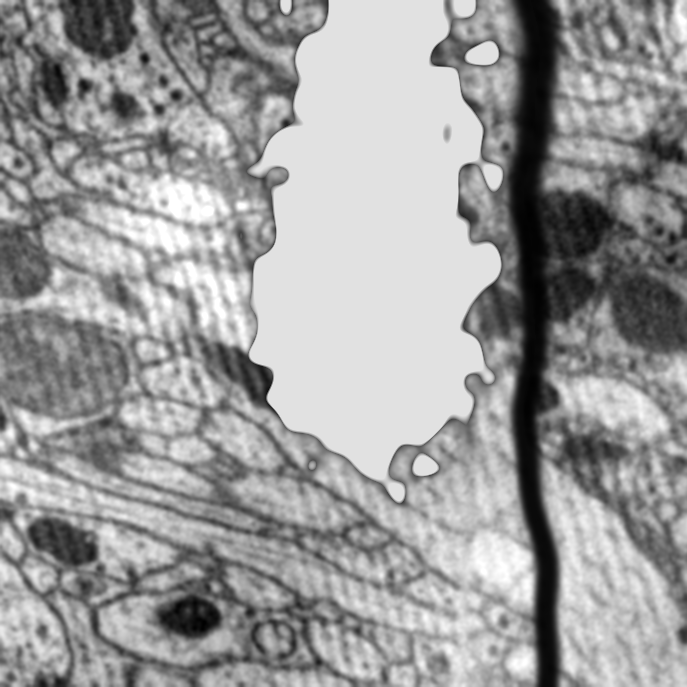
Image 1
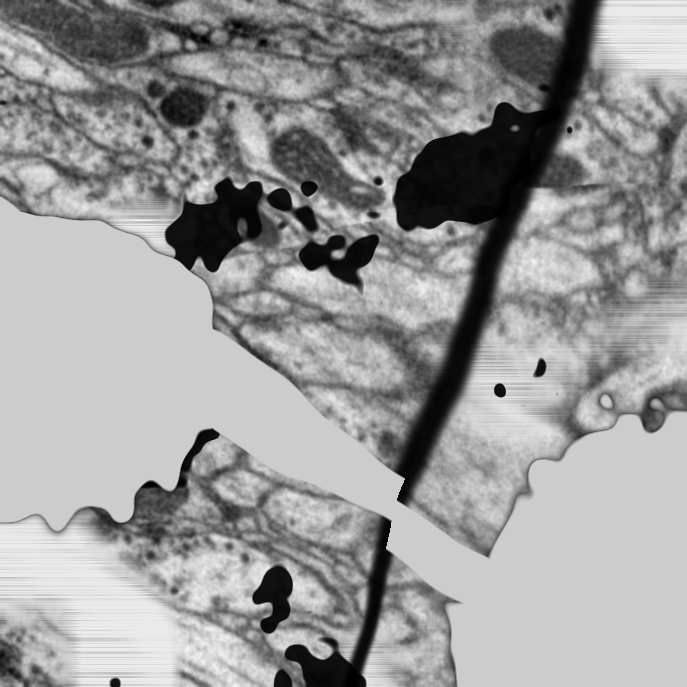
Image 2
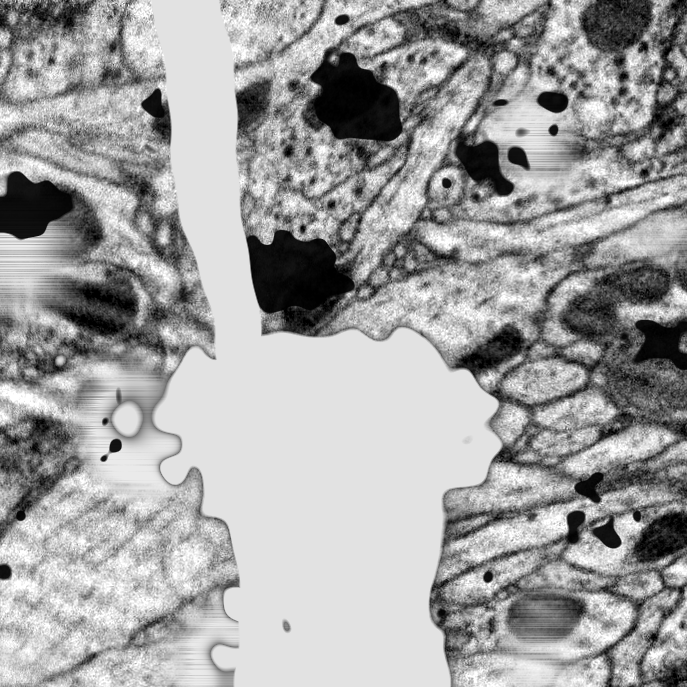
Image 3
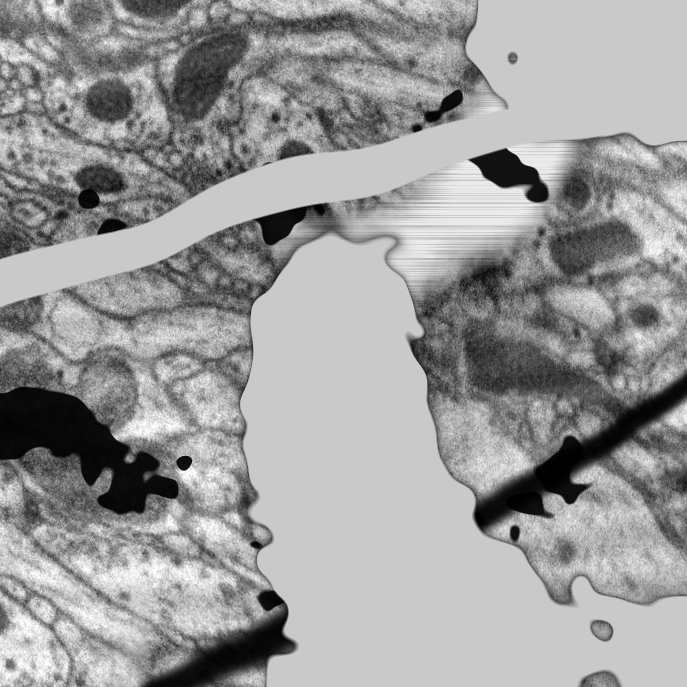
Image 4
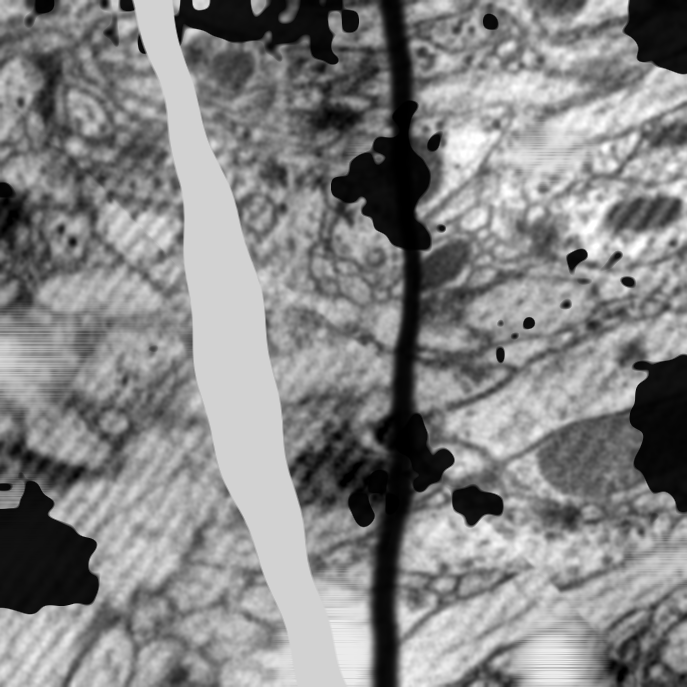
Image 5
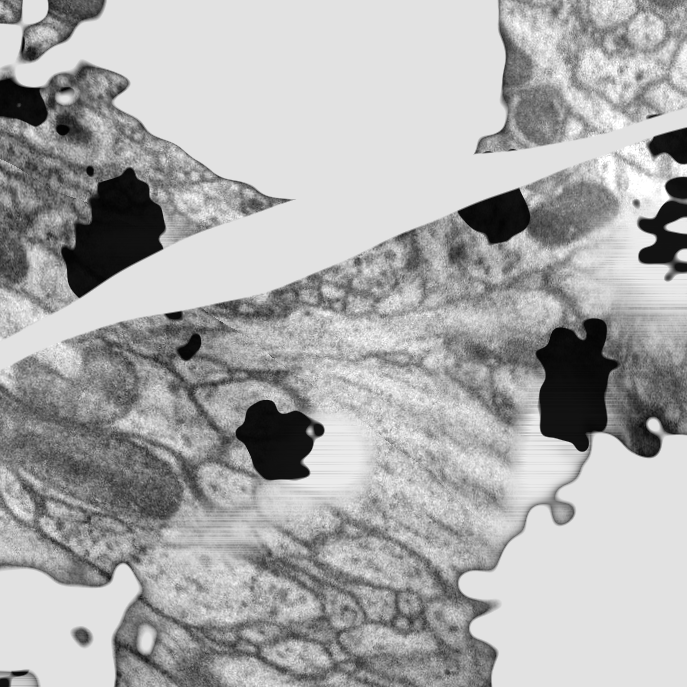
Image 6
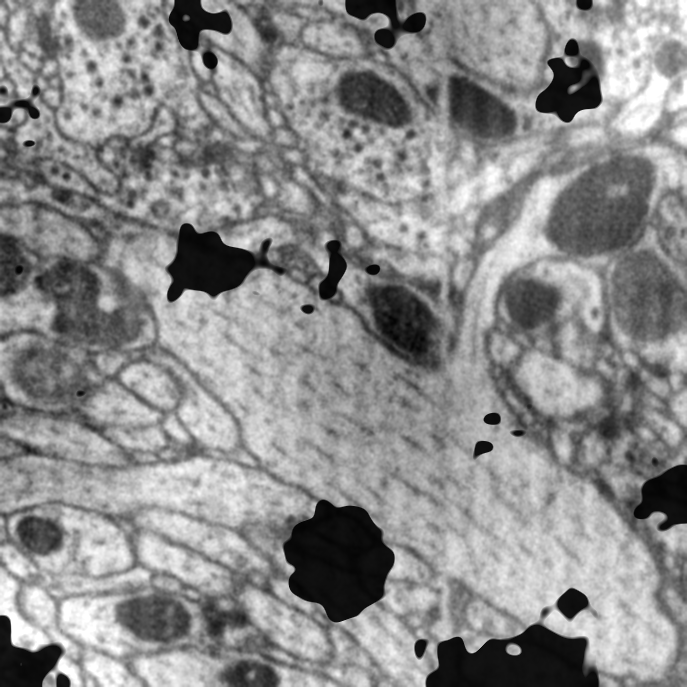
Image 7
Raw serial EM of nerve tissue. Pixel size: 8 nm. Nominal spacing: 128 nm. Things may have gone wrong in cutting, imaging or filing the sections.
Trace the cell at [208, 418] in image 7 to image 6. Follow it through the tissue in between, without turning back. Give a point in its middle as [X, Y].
[300, 513]

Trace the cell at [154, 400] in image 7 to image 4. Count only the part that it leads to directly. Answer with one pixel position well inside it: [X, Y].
[214, 401]

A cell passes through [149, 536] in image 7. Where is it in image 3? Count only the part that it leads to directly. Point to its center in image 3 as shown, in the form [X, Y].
[477, 586]

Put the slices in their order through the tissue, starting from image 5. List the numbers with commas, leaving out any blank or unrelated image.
5, 2, 6, 4, 1, 3, 7

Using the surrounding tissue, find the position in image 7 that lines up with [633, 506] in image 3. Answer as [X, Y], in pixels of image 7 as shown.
[84, 509]

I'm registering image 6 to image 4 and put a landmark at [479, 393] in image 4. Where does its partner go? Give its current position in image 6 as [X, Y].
[456, 360]

